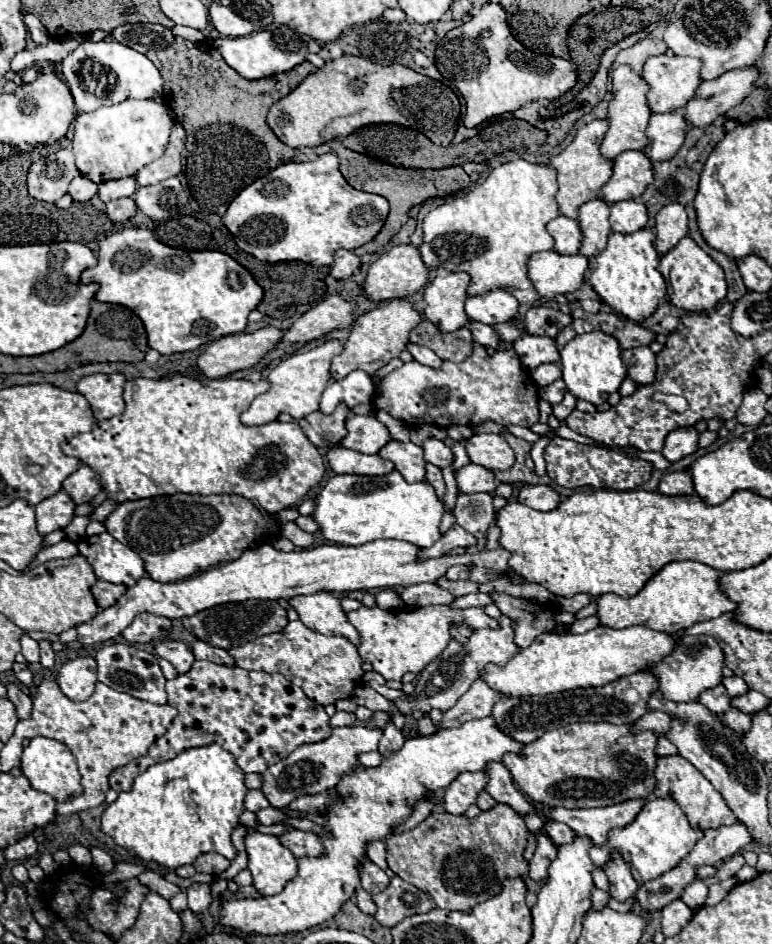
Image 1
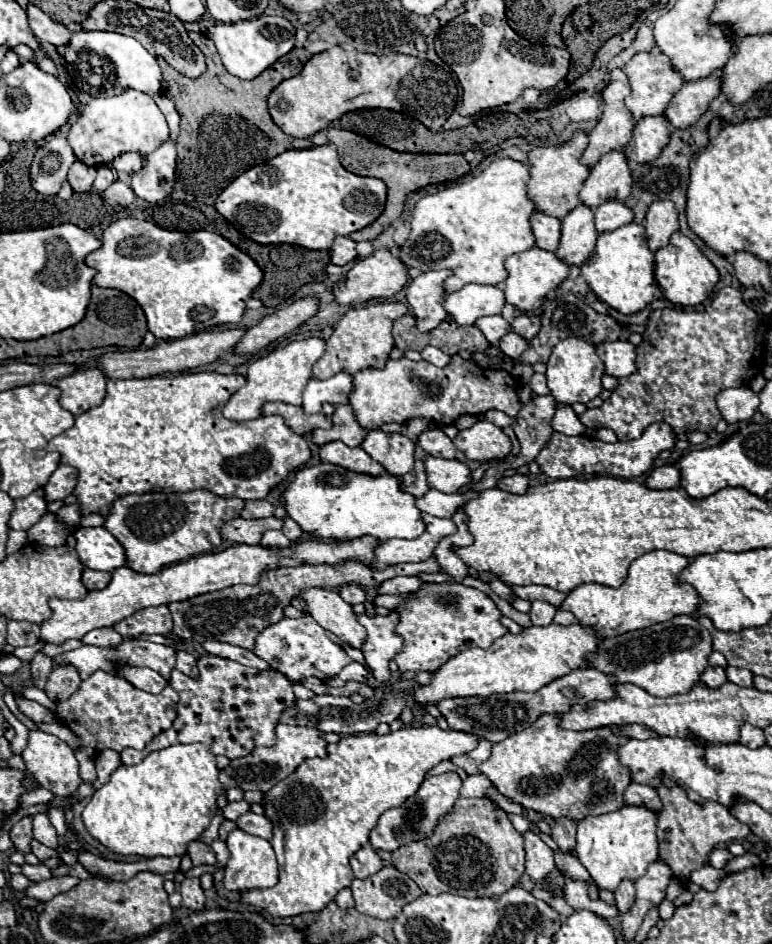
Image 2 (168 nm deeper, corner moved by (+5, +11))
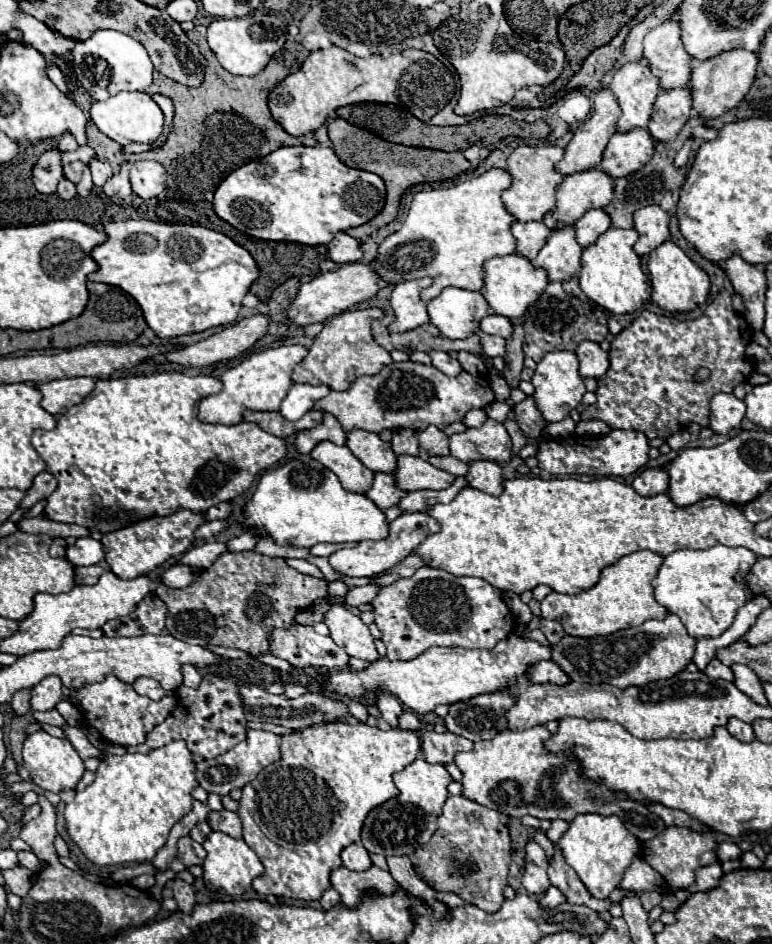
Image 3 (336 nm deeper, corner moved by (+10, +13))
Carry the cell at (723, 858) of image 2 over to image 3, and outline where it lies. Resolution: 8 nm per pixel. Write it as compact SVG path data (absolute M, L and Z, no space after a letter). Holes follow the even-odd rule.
M720 843L718 845L718 859L720 861L730 861L730 859L738 859L742 855L740 847L736 843Z

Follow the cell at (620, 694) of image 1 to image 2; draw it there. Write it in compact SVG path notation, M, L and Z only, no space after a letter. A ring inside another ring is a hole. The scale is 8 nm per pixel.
M591 667L591 669L571 671L569 675L557 681L551 681L549 685L533 693L513 691L505 695L493 695L487 699L485 697L449 697L445 701L439 701L437 709L447 719L451 729L475 733L491 743L497 743L513 733L519 733L521 729L527 729L545 713L569 713L573 705L591 705L593 701L611 701L615 697L615 685L617 681L613 681L613 677Z

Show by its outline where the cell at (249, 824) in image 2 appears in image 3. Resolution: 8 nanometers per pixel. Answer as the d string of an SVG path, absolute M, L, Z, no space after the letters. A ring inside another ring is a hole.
M210 811L208 815L208 825L212 831L220 831L220 833L226 833L234 839L240 839L242 837L242 823L240 823L240 817L232 811Z

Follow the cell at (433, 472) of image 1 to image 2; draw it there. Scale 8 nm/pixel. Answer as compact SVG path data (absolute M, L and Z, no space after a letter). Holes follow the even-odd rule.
M421 459L415 461L413 471L409 471L407 475L401 477L401 485L415 497L423 497L429 491L429 483L427 483L427 473L425 473L425 463Z

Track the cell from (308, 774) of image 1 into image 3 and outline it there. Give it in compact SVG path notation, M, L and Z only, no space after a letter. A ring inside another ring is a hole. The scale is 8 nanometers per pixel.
M246 731L246 739L238 743L232 751L218 755L212 761L202 761L196 765L196 779L198 785L206 793L216 793L216 795L228 795L232 789L242 789L246 783L256 779L258 775L258 763L260 767L266 767L274 761L280 759L280 737L272 731Z

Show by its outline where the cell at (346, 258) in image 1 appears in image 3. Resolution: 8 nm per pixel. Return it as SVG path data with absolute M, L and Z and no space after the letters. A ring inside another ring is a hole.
M338 233L330 243L328 243L330 259L344 265L344 263L356 263L362 259L362 249L360 241L350 237L348 233Z

